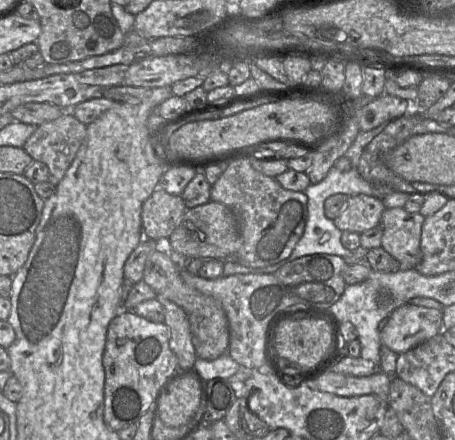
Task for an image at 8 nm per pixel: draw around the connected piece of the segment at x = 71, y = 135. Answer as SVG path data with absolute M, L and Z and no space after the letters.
M71 111L57 119L38 125L28 138L23 149L34 159L45 163L50 171L49 182L57 185L73 162L80 146L87 135L87 125L80 122Z

